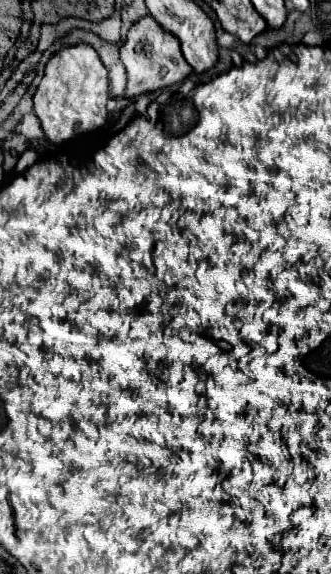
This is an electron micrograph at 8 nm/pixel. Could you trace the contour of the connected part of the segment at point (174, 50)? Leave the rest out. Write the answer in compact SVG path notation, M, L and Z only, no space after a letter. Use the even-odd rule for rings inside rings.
M145 16L131 26L127 40L121 46L121 62L127 68L127 94L125 94L127 98L135 98L145 92L155 92L165 86L173 86L191 74L191 66L185 62L177 38L165 32L151 16ZM141 44L143 50L137 52Z

